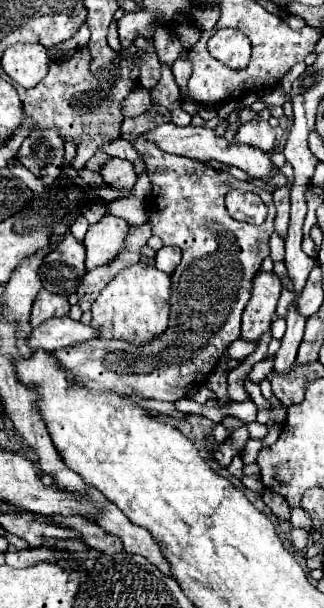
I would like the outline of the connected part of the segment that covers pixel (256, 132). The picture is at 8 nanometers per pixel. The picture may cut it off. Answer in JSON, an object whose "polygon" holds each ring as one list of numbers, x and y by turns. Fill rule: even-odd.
{"polygon":[[264,120,244,122,244,124,240,124,238,134,236,134,236,142,258,146,260,150,266,150,266,152,272,150,274,140,276,140,274,128,268,122,264,122]]}

